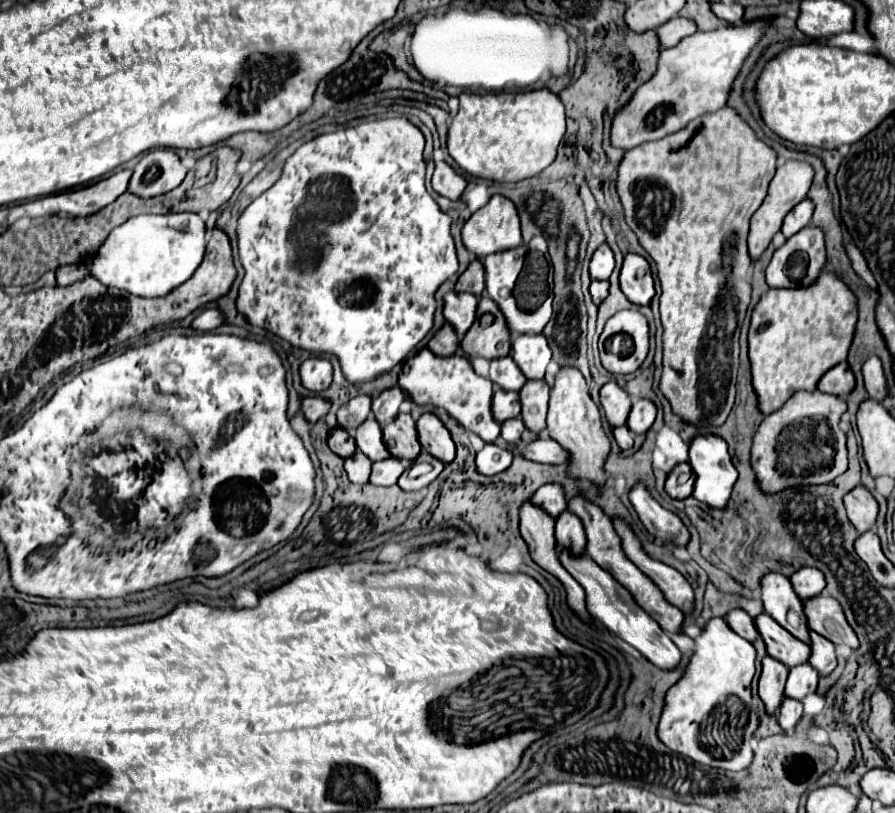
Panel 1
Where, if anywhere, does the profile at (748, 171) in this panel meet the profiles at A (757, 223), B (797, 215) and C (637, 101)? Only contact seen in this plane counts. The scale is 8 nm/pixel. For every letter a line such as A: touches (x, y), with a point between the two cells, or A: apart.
A: touches (754, 213)
B: apart
C: touches (675, 131)

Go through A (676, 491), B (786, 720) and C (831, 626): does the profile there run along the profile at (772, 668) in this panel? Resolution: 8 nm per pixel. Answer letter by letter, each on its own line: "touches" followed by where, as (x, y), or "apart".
A: apart
B: touches (779, 703)
C: apart

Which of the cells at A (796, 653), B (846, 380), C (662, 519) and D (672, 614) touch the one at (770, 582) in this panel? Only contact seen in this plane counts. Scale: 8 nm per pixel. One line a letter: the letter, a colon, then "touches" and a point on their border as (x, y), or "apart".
A: touches (785, 629)
B: apart
C: apart
D: apart

